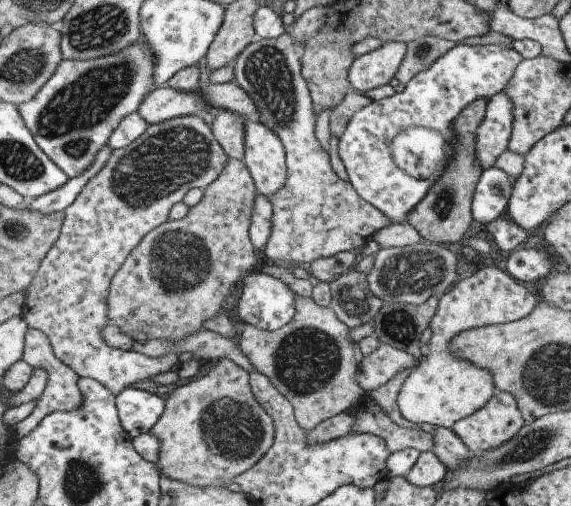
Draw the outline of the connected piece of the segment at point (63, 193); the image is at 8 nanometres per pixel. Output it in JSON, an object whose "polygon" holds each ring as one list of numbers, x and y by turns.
{"polygon":[[103,144,100,151,95,154,92,164,85,168,84,172,81,172,78,176,68,178,61,187,37,196,30,205,25,206,24,203,21,203,17,208,29,208,42,214,64,210,77,197,83,186,106,164,111,152,112,149,109,144]]}

